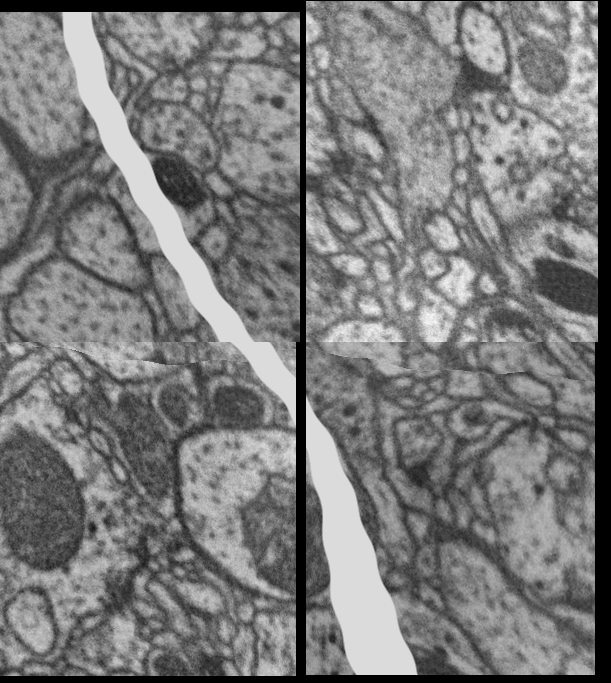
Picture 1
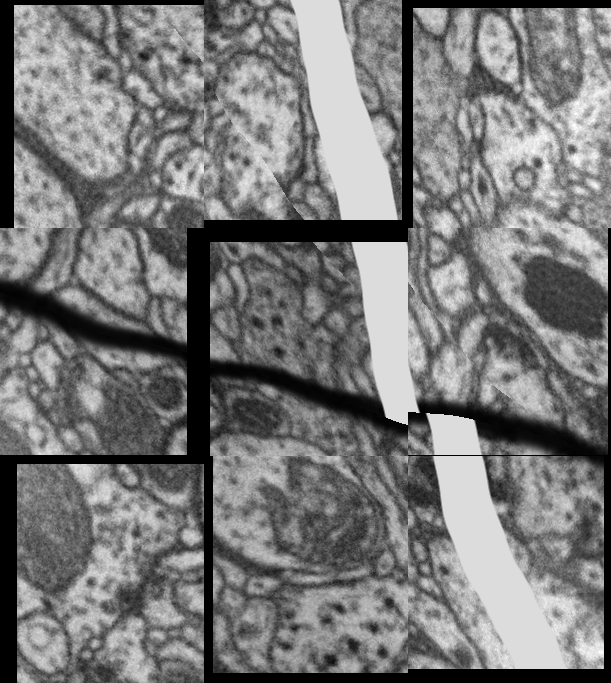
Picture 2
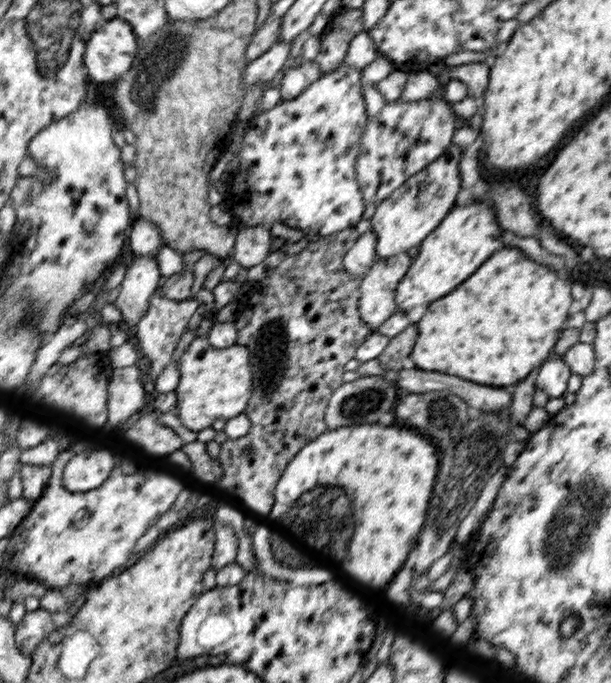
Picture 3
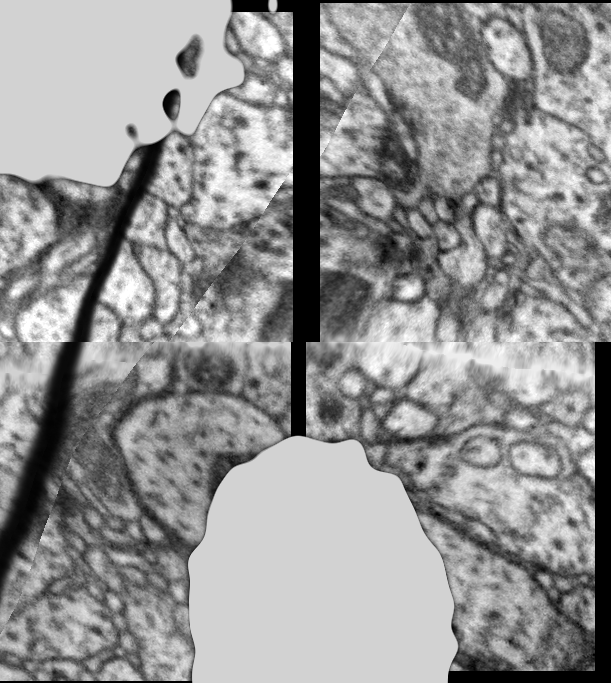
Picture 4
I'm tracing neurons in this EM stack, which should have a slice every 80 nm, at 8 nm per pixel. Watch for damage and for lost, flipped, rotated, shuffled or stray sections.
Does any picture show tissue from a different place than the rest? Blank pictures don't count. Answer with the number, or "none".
none

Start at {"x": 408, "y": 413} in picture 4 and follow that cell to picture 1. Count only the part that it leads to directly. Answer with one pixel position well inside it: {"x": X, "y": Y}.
{"x": 470, "y": 420}

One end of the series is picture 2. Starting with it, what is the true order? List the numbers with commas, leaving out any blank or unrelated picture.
2, 1, 3, 4

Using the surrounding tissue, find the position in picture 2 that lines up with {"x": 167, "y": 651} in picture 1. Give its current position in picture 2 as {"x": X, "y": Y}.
{"x": 169, "y": 659}

